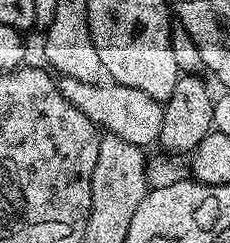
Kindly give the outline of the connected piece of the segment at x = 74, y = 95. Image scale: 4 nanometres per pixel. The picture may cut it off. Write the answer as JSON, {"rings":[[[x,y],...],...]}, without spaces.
{"rings":[[[61,78],[59,85],[65,99],[75,104],[75,108],[83,112],[83,116],[87,116],[87,120],[91,120],[98,128],[104,128],[108,133],[119,136],[119,140],[127,140],[129,144],[142,148],[149,148],[149,145],[157,142],[165,107],[151,96],[147,96],[147,92],[139,92],[139,88],[127,88],[116,84],[105,86],[106,84],[70,78]]]}

